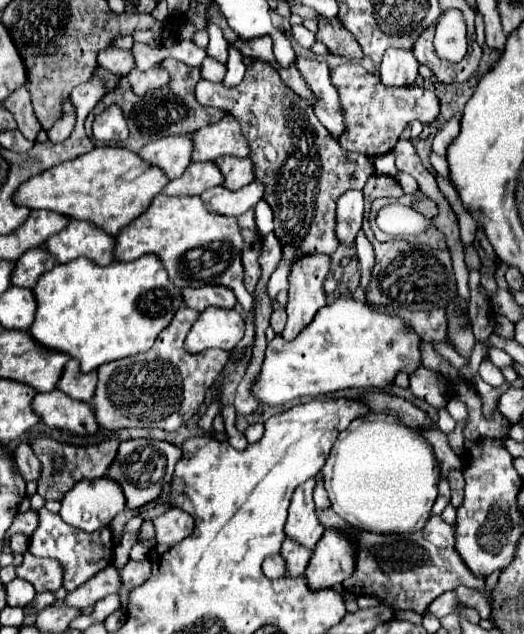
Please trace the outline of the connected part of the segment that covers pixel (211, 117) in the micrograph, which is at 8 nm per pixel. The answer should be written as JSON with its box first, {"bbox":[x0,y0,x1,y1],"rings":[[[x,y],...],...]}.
{"bbox":[98,58,224,152],"rings":[[[166,58],[162,62],[162,68],[168,70],[170,74],[170,82],[162,88],[158,88],[156,92],[152,94],[146,94],[146,96],[136,96],[128,78],[120,78],[118,86],[108,92],[100,104],[98,104],[98,112],[104,110],[106,106],[120,106],[126,120],[128,120],[128,128],[130,128],[130,138],[126,140],[126,144],[122,144],[124,148],[132,150],[132,152],[138,152],[144,144],[148,142],[154,142],[162,136],[172,136],[172,134],[190,134],[190,132],[196,132],[198,128],[204,128],[204,126],[210,126],[210,124],[216,124],[224,112],[218,110],[218,108],[212,108],[212,106],[202,106],[198,104],[198,100],[194,98],[194,88],[200,80],[200,68],[190,68],[186,66],[184,62],[178,62],[174,58]]]}

